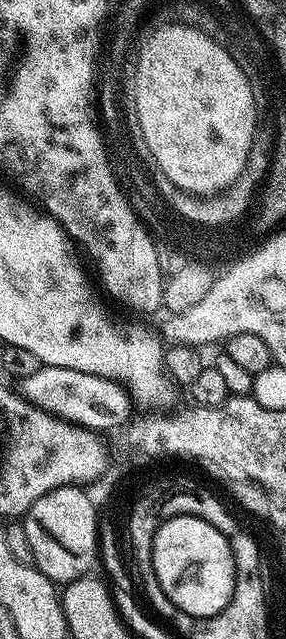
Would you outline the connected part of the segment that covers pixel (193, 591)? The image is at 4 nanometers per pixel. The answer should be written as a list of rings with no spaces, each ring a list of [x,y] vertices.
[[[181,515],[169,517],[159,526],[151,541],[151,566],[161,583],[161,591],[183,613],[212,617],[231,601],[235,590],[235,560],[230,541],[201,518]]]

